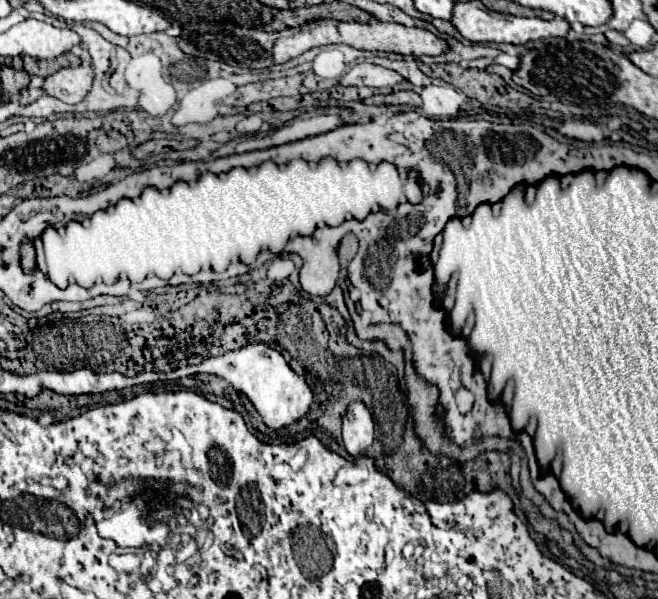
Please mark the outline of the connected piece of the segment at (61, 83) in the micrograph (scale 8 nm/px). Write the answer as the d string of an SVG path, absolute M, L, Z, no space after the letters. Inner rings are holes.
M79 66L79 68L63 68L53 76L45 78L43 90L65 104L81 102L93 86L93 68Z

